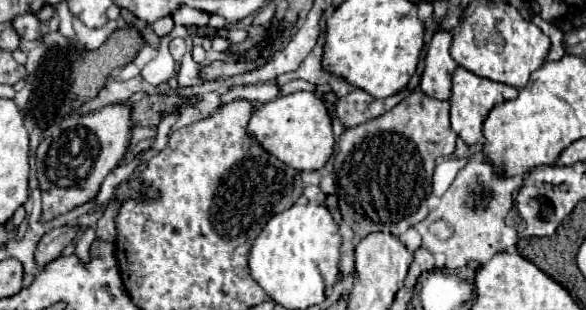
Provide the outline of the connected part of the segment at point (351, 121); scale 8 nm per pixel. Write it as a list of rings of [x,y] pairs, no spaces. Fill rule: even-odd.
[[[357,88],[357,90],[349,92],[345,98],[339,98],[333,116],[339,118],[343,122],[343,126],[347,126],[347,128],[359,126],[363,122],[369,122],[369,120],[385,114],[395,104],[399,104],[407,94],[409,94],[409,90],[401,90],[397,94],[391,94],[389,98],[373,98],[369,92]]]

